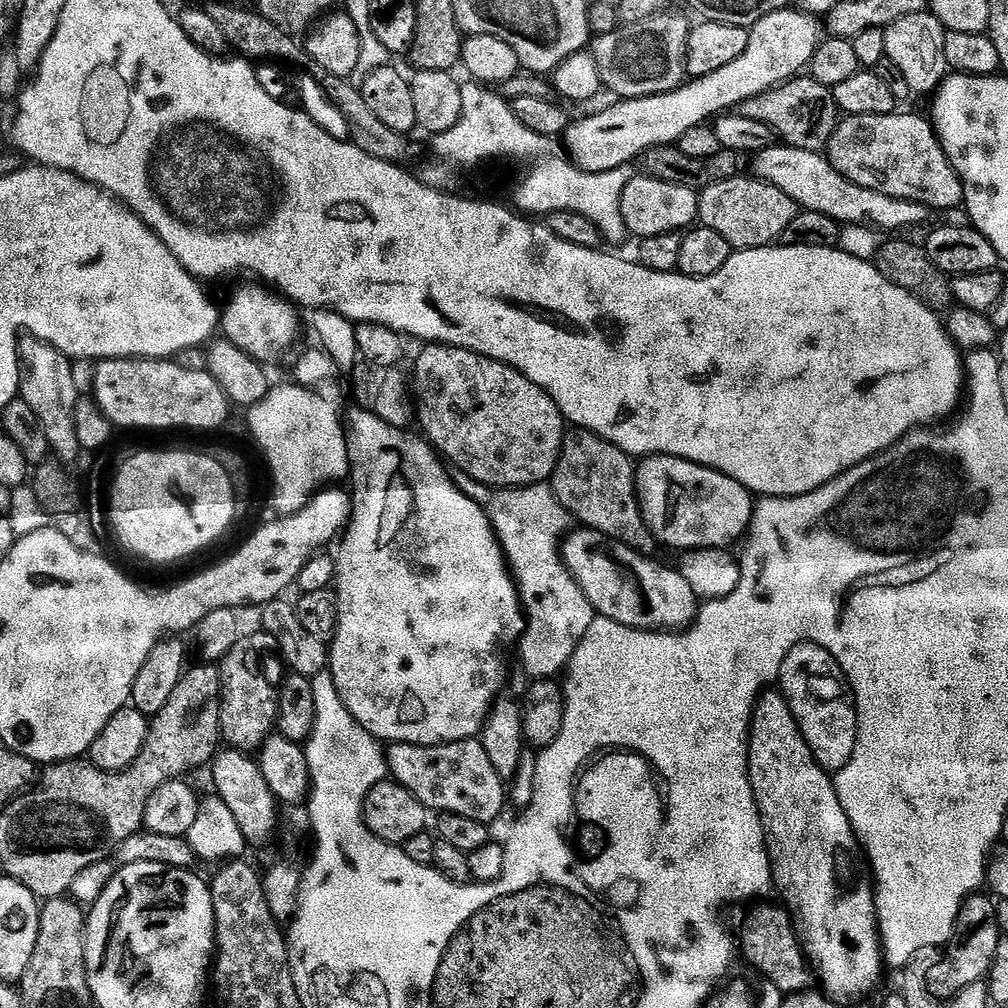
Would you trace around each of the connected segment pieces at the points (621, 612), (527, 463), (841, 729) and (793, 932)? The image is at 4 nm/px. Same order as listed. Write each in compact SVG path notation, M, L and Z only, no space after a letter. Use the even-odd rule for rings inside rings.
M613 543L612 561L596 564L596 556L586 558L584 591L597 613L605 620L613 620L622 626L640 628L643 632L684 630L697 619L698 597L675 567L667 568L651 560L641 549L628 544Z
M432 344L424 352L420 364L424 367L424 389L418 392L418 424L424 427L423 435L429 444L437 449L441 457L453 460L462 471L484 484L489 484L492 490L507 490L509 488L529 488L532 484L542 484L553 479L556 468L561 462L561 453L564 450L564 439L566 436L566 421L564 413L560 411L556 401L545 388L540 388L530 378L526 378L517 368L511 364L503 364L497 360L491 360L480 352L471 352L465 348L454 348L451 344Z
M801 644L792 648L792 660L788 660L788 668L784 668L784 684L779 691L788 700L790 710L800 723L806 742L820 758L825 758L824 756L847 758L852 756L856 749L852 708L835 696L837 690L836 668L832 660L828 660L828 656L820 652L820 648L804 648Z
M756 903L731 909L733 912L730 928L738 941L739 951L741 948L745 958L783 995L792 995L794 992L809 989L811 980L812 983L814 980L814 972L809 965L808 957L804 955L804 945L800 943L800 933L796 930L796 921L793 920L792 913L779 903Z

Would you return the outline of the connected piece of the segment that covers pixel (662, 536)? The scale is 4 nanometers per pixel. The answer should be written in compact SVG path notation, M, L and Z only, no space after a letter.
M649 456L641 459L636 470L636 493L640 496L640 509L648 531L659 543L661 540L672 548L695 550L732 546L740 535L743 537L749 531L752 523L753 493L715 468L695 464L693 460L683 460L680 456Z

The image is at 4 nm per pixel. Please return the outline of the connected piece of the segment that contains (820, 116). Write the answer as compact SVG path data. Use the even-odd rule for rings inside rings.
M793 78L768 92L758 94L752 100L745 101L742 105L742 115L761 120L775 128L777 137L785 145L820 152L831 142L832 135L837 135L838 121L842 113L836 107L836 99L829 85L819 84L811 78L802 79Z

